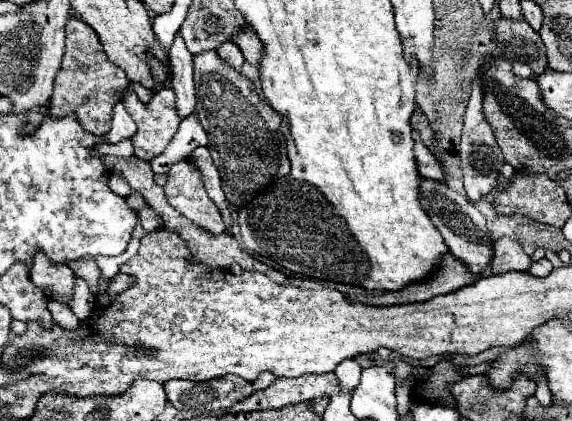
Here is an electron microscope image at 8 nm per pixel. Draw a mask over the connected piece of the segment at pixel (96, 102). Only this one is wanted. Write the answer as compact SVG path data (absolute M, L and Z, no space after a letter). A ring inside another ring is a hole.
M73 17L67 21L67 49L63 55L63 65L55 77L55 91L49 103L49 115L67 117L75 115L81 127L93 135L107 135L111 129L113 107L123 101L127 89L127 77L113 63L107 61L99 37L81 19Z

